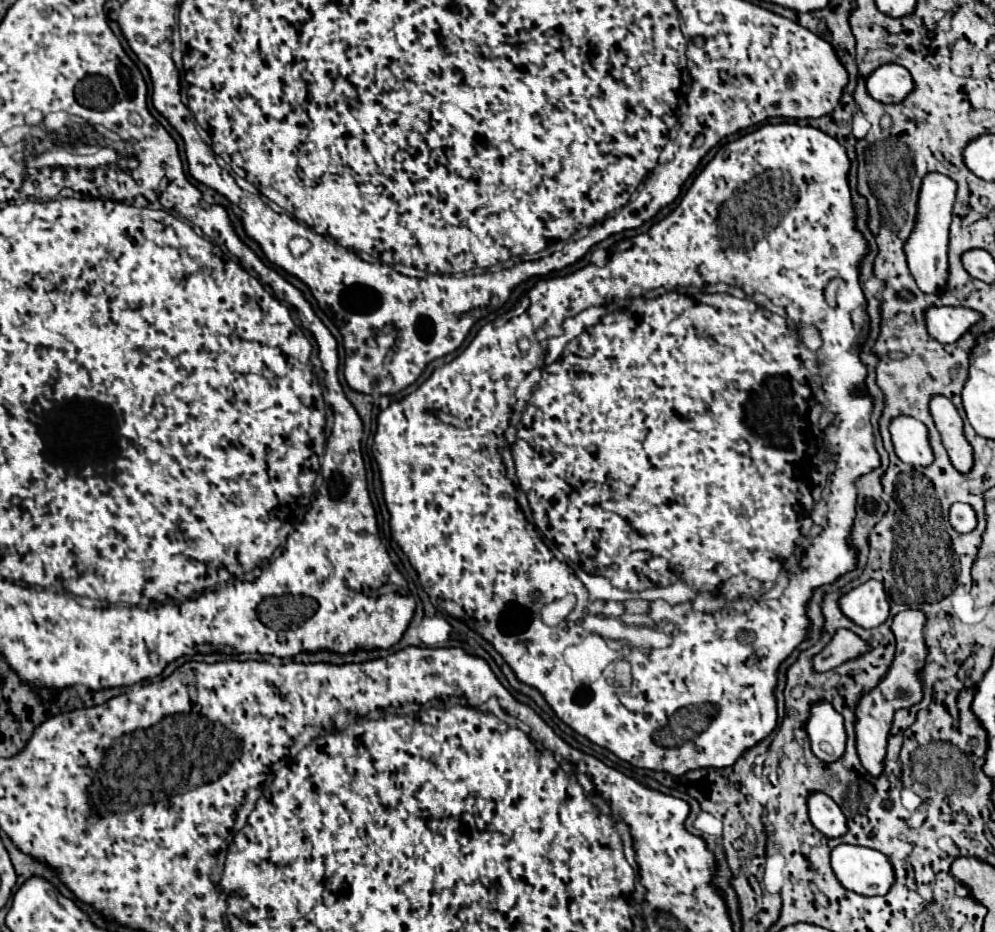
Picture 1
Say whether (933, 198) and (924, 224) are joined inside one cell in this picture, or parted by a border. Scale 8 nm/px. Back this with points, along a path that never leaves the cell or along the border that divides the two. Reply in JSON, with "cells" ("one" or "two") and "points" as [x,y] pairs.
{"cells":"one","points":[[933,211]]}

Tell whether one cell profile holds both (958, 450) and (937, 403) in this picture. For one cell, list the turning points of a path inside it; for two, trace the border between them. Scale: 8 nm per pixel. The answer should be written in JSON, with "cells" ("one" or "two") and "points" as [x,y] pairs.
{"cells":"one","points":[[950,432]]}

